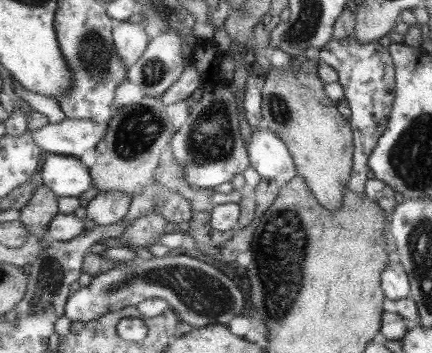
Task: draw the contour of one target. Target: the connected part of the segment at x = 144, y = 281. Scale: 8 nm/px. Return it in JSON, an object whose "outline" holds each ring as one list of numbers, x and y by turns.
{"outline":[[141,254,132,260,119,262,113,269,100,272,89,286,71,293,65,307,65,317,74,321,91,321,125,306,137,306,144,299,165,299,180,318,193,328,209,324,227,325,233,317,243,313,245,297,221,270,187,254,152,257]]}

